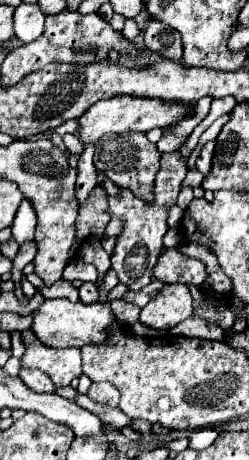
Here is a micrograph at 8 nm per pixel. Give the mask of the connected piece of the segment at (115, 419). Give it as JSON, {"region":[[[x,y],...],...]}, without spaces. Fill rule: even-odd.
{"region":[[[79,394],[79,396],[75,398],[75,402],[77,402],[79,406],[83,406],[83,408],[87,408],[87,410],[95,412],[103,422],[111,424],[113,428],[129,426],[129,416],[127,416],[125,412],[121,412],[119,408],[109,408],[109,406],[105,406],[105,404],[95,404],[95,402],[87,400],[87,396],[85,396],[85,394]]]}

